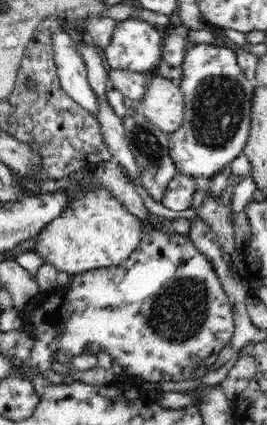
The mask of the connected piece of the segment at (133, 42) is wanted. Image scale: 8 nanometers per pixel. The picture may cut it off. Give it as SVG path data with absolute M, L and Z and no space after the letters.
M127 19L116 24L110 44L103 51L112 70L154 74L162 58L162 36L146 21Z

